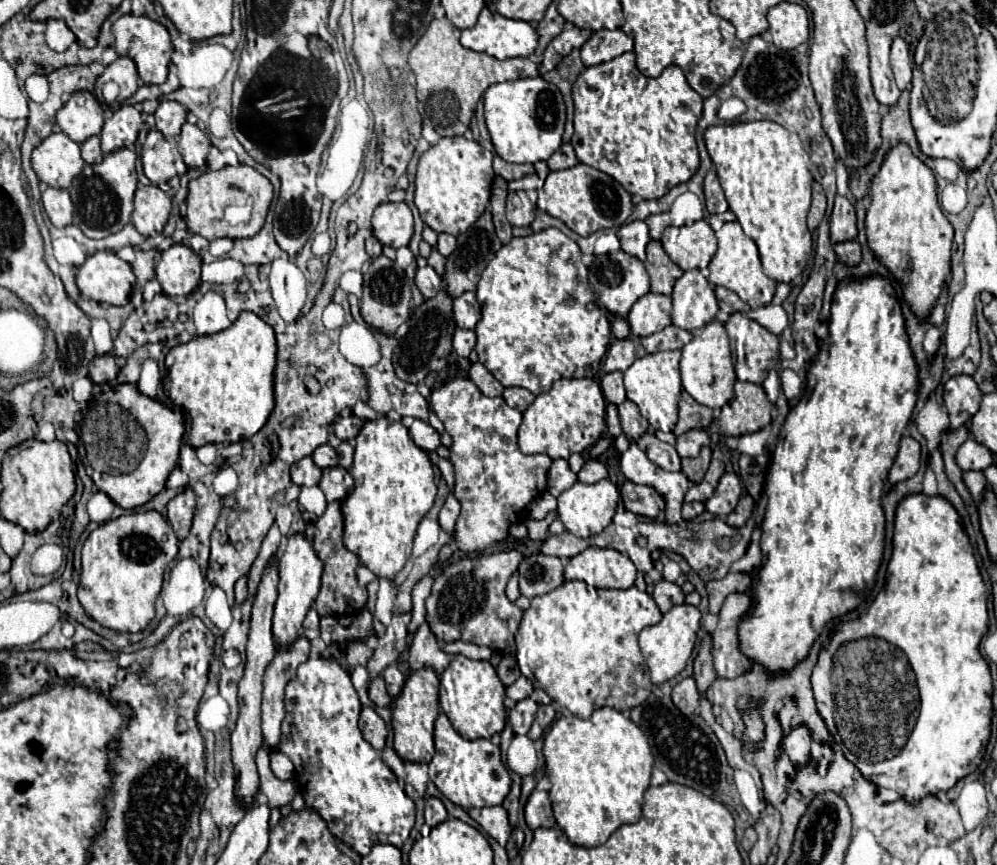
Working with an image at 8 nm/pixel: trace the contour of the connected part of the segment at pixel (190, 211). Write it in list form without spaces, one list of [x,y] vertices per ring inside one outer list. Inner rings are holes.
[[[227,165],[219,171],[207,169],[203,175],[199,175],[197,179],[189,181],[189,195],[187,195],[187,227],[191,233],[199,233],[203,235],[207,241],[213,241],[217,237],[229,237],[229,239],[247,239],[253,237],[255,233],[259,233],[259,229],[265,223],[269,205],[273,199],[273,185],[271,181],[261,175],[257,169],[249,167],[249,165]],[[233,195],[239,197],[251,197],[251,217],[247,223],[231,223],[223,217],[223,199],[227,203],[227,199],[231,199],[229,203],[233,205]]]

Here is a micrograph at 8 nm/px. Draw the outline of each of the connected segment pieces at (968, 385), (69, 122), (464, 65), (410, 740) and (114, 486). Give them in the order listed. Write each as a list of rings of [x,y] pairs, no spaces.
[[[957,375],[951,377],[945,383],[943,389],[943,405],[947,407],[947,415],[949,415],[949,429],[955,431],[961,425],[969,423],[971,417],[979,411],[979,403],[981,403],[981,393],[979,387],[975,385],[973,377],[969,375]]]
[[[75,91],[59,109],[57,123],[67,137],[83,143],[87,137],[101,133],[103,109],[89,91]]]
[[[447,17],[433,19],[425,35],[409,53],[409,63],[417,77],[417,99],[421,105],[423,121],[429,123],[441,137],[463,135],[469,129],[475,107],[489,85],[537,75],[537,65],[531,59],[515,57],[499,61],[487,53],[465,49],[459,43],[459,35],[461,31]]]
[[[421,667],[421,669],[413,671],[407,677],[403,691],[393,701],[393,719],[391,719],[393,739],[395,739],[393,743],[395,743],[395,751],[399,753],[399,757],[403,761],[429,763],[433,759],[433,755],[435,755],[433,729],[435,729],[435,719],[441,713],[437,691],[439,691],[437,671],[433,667]]]
[[[133,383],[113,385],[110,391],[100,394],[96,399],[119,403],[123,409],[127,409],[147,431],[149,447],[147,447],[143,461],[139,465],[135,465],[135,469],[123,469],[123,465],[113,465],[113,469],[109,469],[109,471],[93,471],[93,475],[90,475],[91,479],[95,481],[97,489],[105,491],[119,507],[123,507],[123,509],[141,507],[165,487],[165,481],[167,481],[171,469],[175,469],[175,465],[177,465],[179,447],[182,445],[181,440],[185,433],[184,416],[181,415],[181,411],[163,405],[159,399],[143,395]]]

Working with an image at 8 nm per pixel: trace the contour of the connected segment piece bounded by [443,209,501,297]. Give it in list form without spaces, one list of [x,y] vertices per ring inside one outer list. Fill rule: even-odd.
[[[487,209],[465,233],[461,233],[457,237],[457,249],[447,257],[443,283],[445,283],[445,289],[447,289],[449,297],[459,297],[465,291],[475,291],[487,261],[491,261],[491,257],[499,249],[501,249],[501,241],[495,235],[495,229],[493,229],[493,223],[491,223],[491,211]]]

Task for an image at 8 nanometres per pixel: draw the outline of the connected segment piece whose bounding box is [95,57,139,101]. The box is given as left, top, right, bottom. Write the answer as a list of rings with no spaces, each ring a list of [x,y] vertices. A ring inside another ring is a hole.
[[[117,57],[111,65],[105,67],[105,73],[101,77],[97,77],[97,83],[95,83],[95,95],[99,99],[101,99],[101,87],[107,81],[115,81],[121,87],[117,101],[129,99],[139,87],[139,75],[137,75],[137,67],[135,67],[133,59],[131,57]]]

